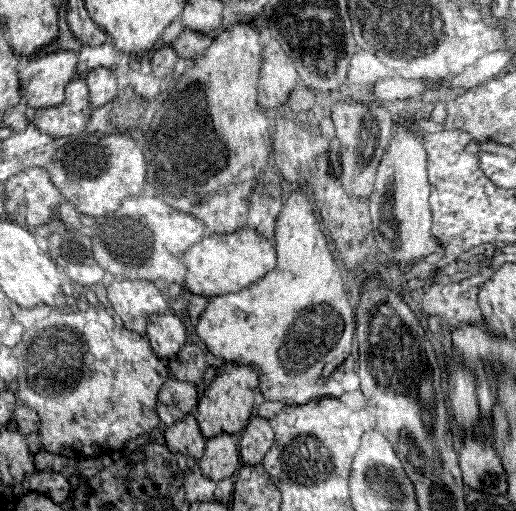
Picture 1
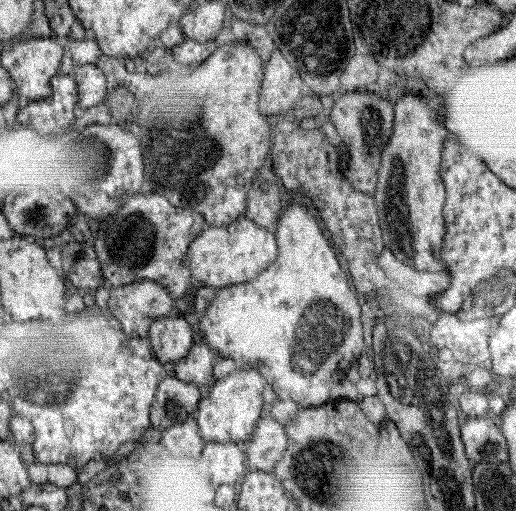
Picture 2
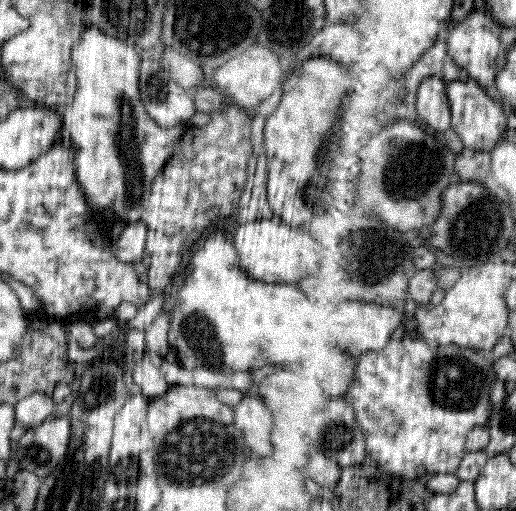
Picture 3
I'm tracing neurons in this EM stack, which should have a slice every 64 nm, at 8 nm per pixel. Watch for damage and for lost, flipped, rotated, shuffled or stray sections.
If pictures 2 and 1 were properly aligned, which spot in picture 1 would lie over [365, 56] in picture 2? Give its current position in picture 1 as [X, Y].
[366, 53]

